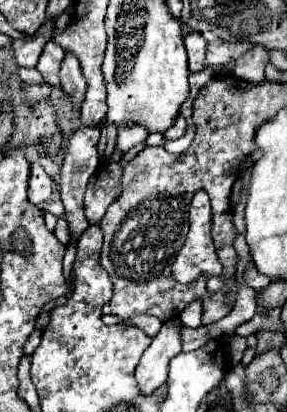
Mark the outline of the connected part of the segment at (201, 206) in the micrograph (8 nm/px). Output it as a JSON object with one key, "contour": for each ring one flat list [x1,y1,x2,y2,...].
{"contour":[[200,189,196,191,190,203,190,231,186,243,172,265,172,277,178,283,190,283,204,271,208,275,222,273,222,263,212,245,210,227,212,227,210,197,204,189]]}

